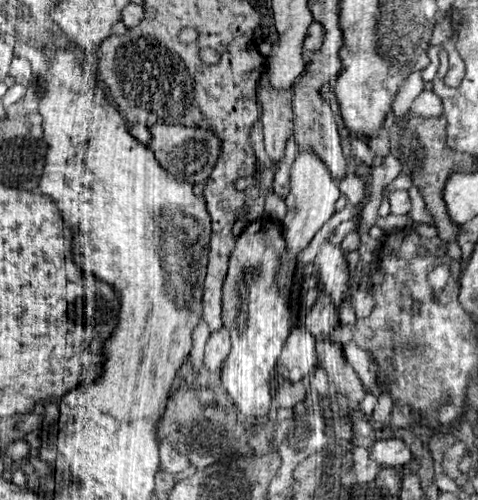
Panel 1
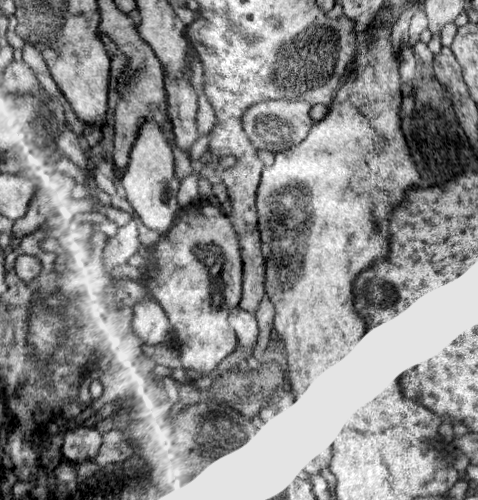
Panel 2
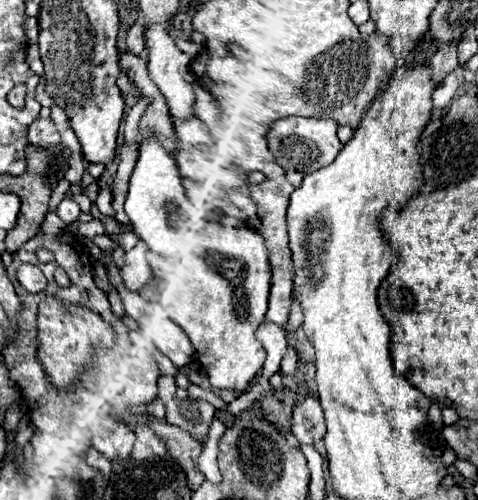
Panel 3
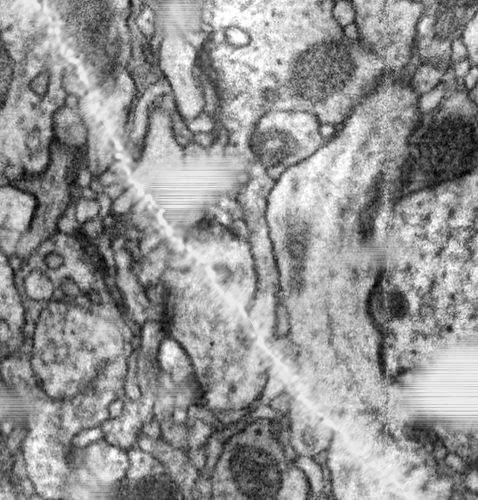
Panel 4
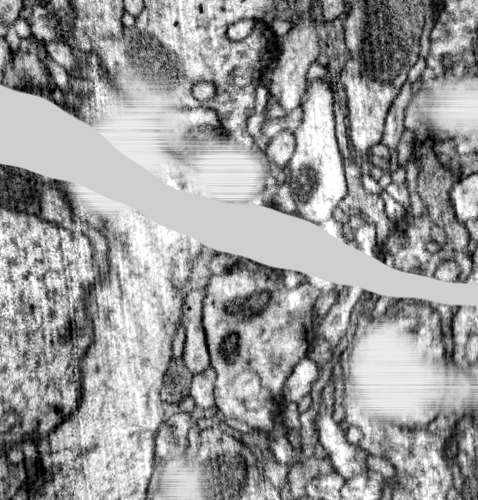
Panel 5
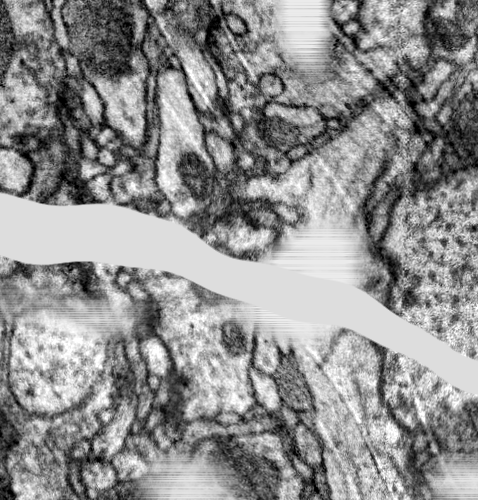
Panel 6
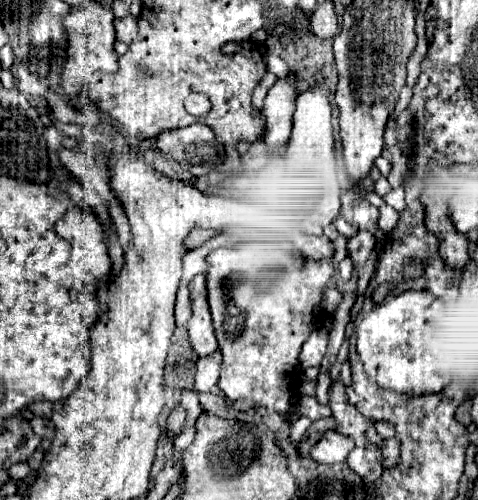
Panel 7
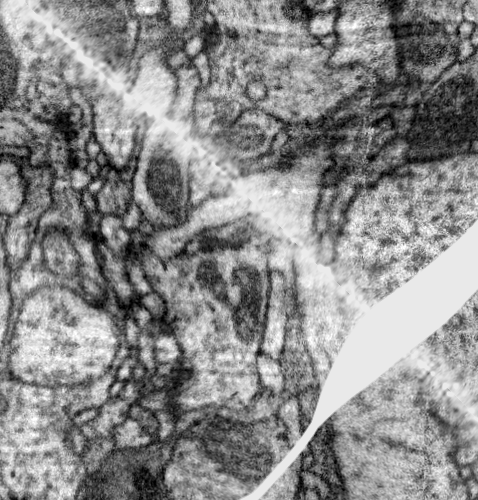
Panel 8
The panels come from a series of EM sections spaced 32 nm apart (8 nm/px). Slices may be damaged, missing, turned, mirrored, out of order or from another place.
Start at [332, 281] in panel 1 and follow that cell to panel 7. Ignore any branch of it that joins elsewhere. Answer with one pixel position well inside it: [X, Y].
[105, 437]

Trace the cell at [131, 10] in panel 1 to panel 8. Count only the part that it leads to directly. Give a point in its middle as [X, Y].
[321, 24]

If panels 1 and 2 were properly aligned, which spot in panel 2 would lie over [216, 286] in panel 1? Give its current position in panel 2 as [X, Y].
[248, 266]

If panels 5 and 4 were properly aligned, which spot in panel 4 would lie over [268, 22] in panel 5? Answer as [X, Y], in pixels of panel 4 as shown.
[210, 33]

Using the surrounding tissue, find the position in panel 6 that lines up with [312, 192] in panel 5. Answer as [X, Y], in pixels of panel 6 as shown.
[193, 190]

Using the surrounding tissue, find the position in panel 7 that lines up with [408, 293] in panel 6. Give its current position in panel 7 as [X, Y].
[79, 307]

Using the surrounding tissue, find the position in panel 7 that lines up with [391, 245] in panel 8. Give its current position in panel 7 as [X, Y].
[57, 267]

